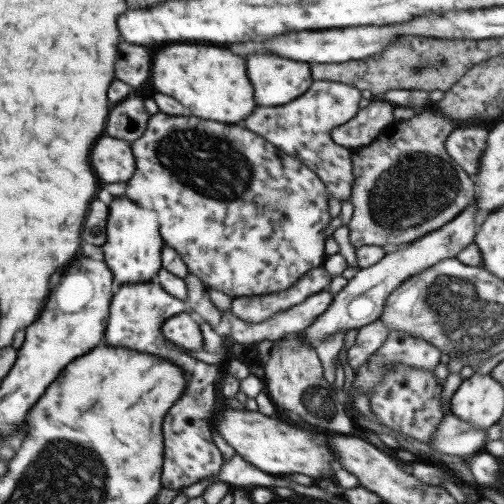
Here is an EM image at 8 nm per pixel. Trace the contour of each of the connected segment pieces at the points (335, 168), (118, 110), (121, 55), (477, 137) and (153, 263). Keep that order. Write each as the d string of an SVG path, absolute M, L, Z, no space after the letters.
M317 80L313 81L302 96L280 108L256 108L256 112L248 116L244 126L264 136L269 143L286 154L296 156L302 164L306 164L306 167L318 176L324 184L328 197L343 203L351 201L354 183L352 150L332 140L332 129L346 124L356 116L360 110L360 100L362 100L362 91L359 88L340 81Z
M128 98L118 106L110 108L104 133L114 138L134 142L142 136L147 127L148 114L140 98Z
M120 42L114 66L116 66L116 78L118 80L126 82L132 88L138 88L150 78L152 50L146 46Z
M456 126L445 140L448 154L468 174L476 174L487 147L489 126Z
M123 195L107 202L109 206L106 220L106 241L102 246L104 262L110 268L118 284L140 284L154 282L158 271L163 267L161 254L164 248L160 237L157 215L138 206Z

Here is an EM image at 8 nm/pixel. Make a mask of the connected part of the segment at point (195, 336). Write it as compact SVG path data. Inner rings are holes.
M180 314L180 316L170 318L164 324L162 332L164 332L164 336L168 340L172 340L178 346L182 346L184 350L198 352L198 350L204 348L204 338L200 334L200 328L188 314Z

